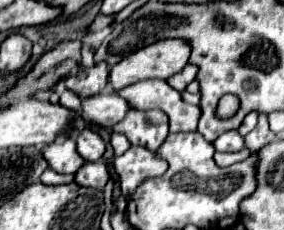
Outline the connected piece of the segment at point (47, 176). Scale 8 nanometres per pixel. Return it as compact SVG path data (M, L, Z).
M46 169L46 171L42 173L40 181L42 181L44 185L62 185L62 183L70 183L70 181L74 181L74 177L72 177L72 175L58 175L56 171Z

